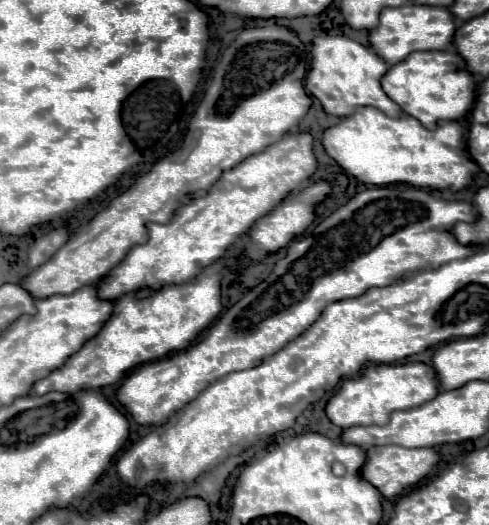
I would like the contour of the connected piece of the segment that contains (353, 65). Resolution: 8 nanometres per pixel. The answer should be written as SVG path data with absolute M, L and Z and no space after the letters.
M319 36L313 40L313 62L305 78L307 92L323 104L323 110L333 116L349 116L361 106L373 106L391 118L401 118L401 108L383 92L381 78L389 70L385 60L371 48L347 36Z

